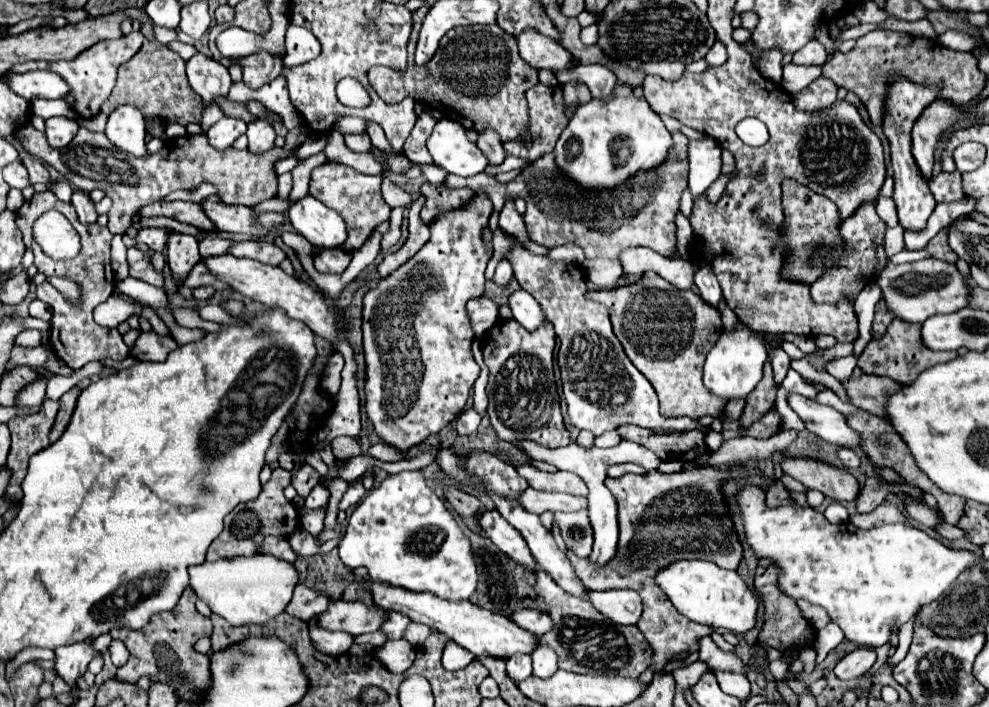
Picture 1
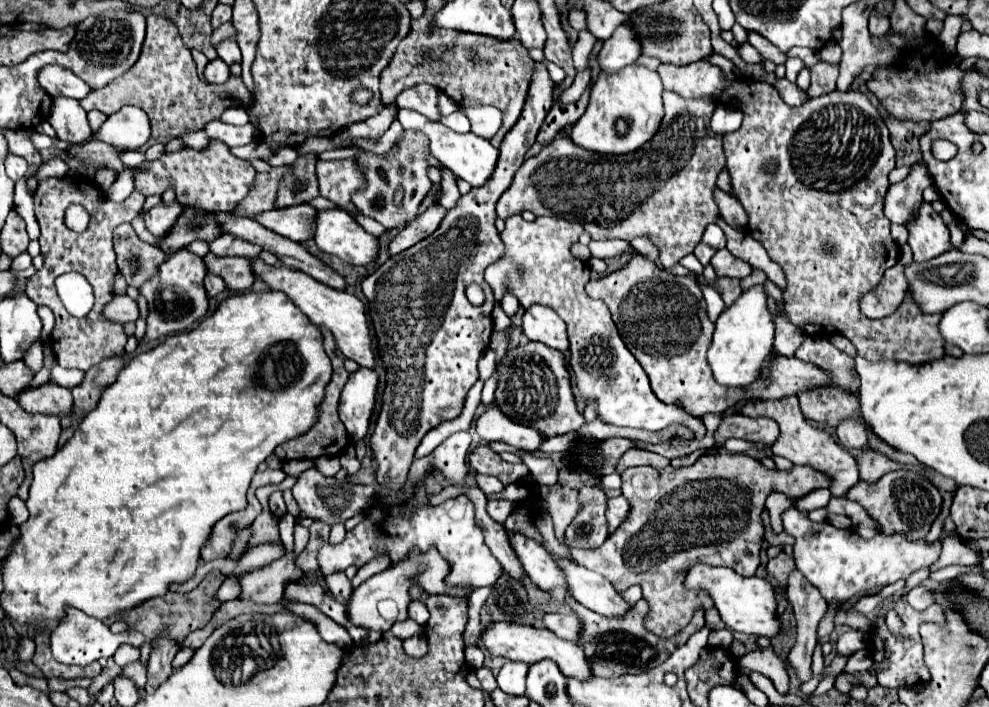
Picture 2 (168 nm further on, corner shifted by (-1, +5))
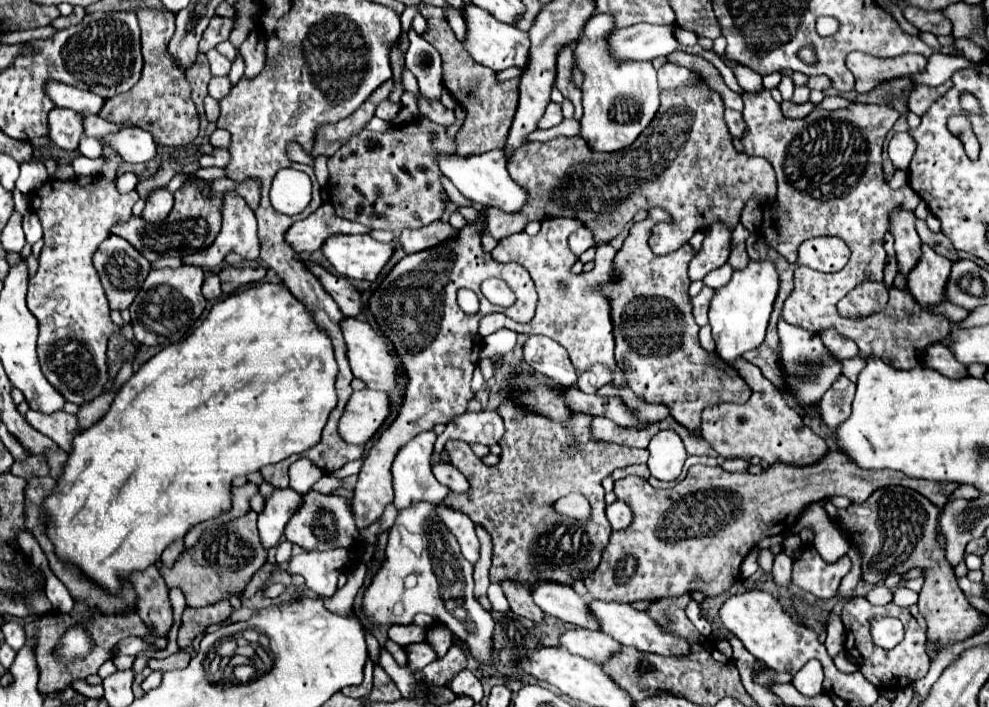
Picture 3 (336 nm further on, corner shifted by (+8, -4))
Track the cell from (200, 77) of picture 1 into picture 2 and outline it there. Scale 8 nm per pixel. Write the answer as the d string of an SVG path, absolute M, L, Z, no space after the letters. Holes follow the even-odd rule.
M216 58L212 62L206 64L204 68L204 78L210 82L210 84L224 84L228 78L230 78L230 68L224 60Z

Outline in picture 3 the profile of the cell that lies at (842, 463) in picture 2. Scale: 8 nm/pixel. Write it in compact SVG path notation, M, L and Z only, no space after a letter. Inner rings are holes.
M743 357L735 361L727 361L729 367L735 367L741 379L751 389L751 399L745 405L715 405L707 407L701 413L701 435L705 441L713 445L713 449L729 459L729 457L761 457L765 463L773 463L777 459L783 459L787 463L815 463L815 459L823 457L823 451L827 449L825 441L815 435L809 427L805 427L801 415L787 405L781 391L761 375L759 367L751 365Z

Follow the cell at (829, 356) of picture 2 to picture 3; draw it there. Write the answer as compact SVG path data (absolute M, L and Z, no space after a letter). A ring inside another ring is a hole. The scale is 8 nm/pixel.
M839 377L833 383L831 391L823 395L821 419L829 425L831 431L835 431L835 427L839 427L839 423L843 423L851 415L853 395L855 395L855 385L847 377Z

